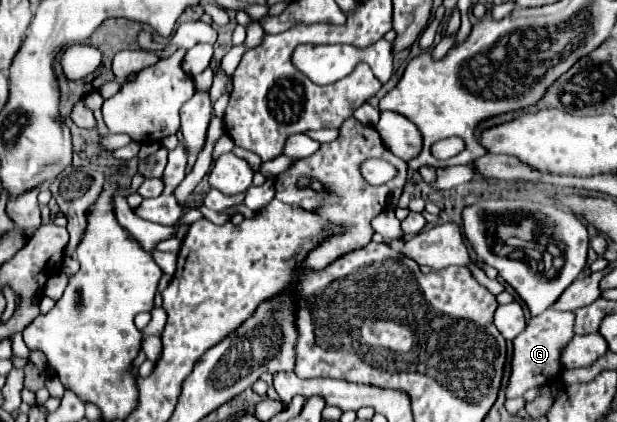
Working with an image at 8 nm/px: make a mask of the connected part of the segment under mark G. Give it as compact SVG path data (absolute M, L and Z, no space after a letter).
M548 308L548 312L542 312L536 318L528 320L526 332L514 340L514 358L512 358L512 376L510 384L506 388L508 398L522 396L526 390L536 386L546 386L554 382L560 374L560 354L562 346L568 346L568 340L574 338L575 315L572 312L558 312Z

